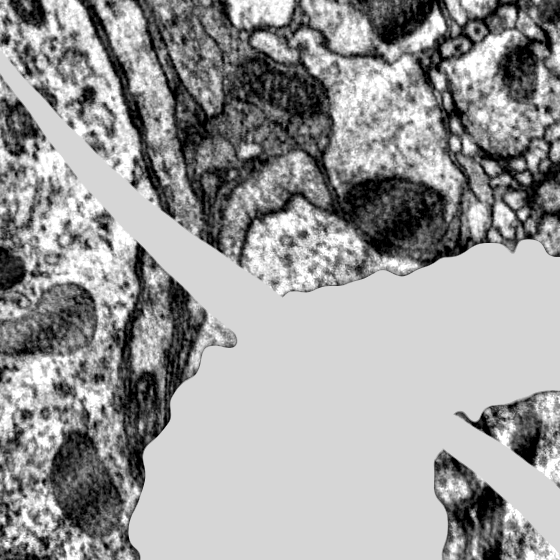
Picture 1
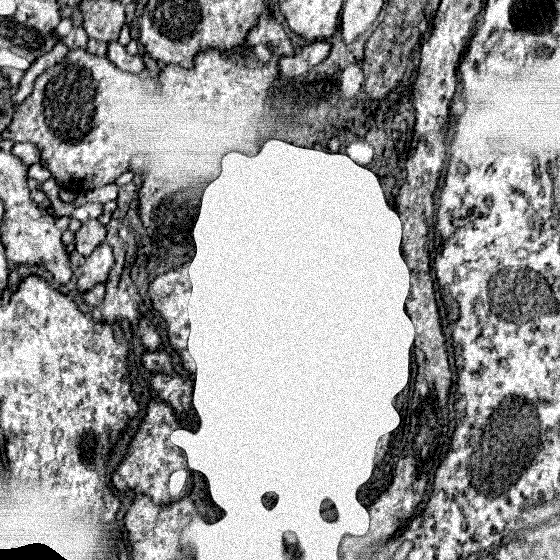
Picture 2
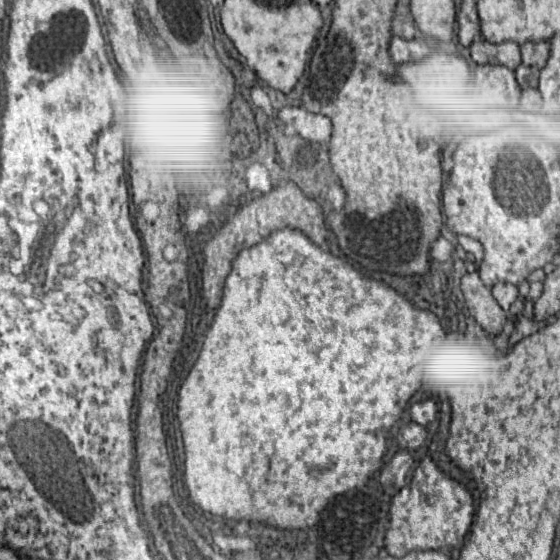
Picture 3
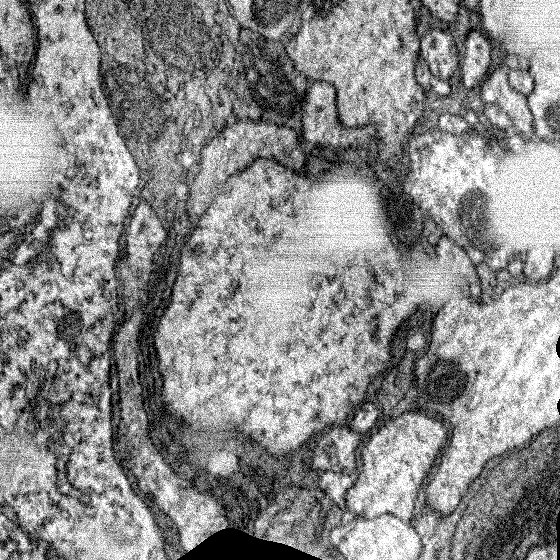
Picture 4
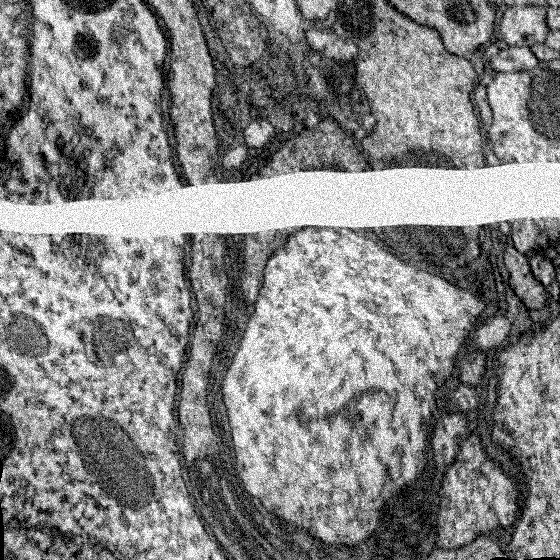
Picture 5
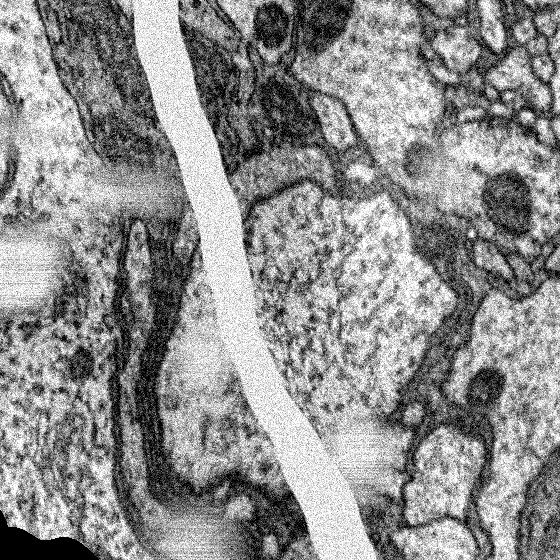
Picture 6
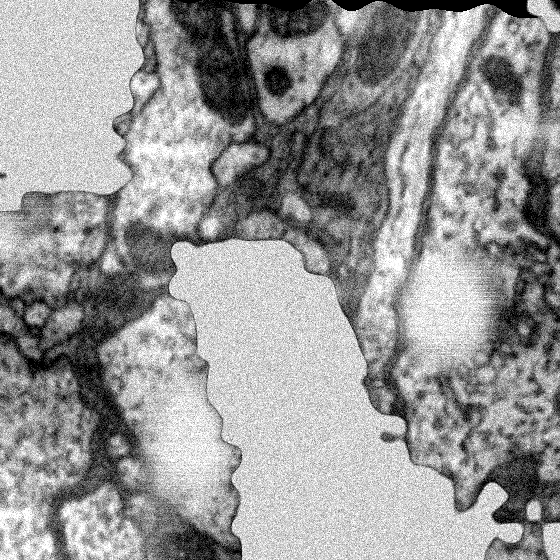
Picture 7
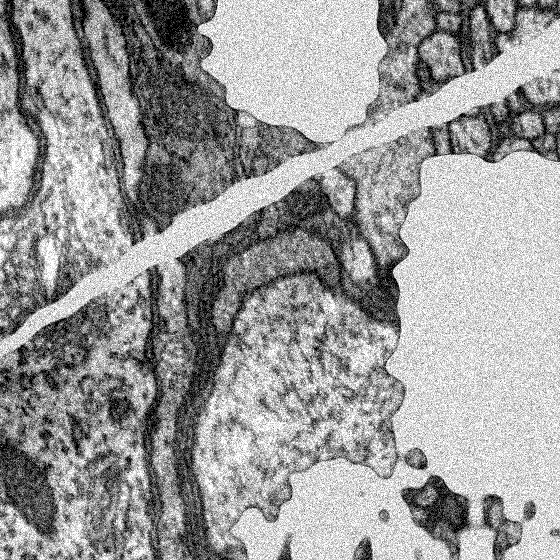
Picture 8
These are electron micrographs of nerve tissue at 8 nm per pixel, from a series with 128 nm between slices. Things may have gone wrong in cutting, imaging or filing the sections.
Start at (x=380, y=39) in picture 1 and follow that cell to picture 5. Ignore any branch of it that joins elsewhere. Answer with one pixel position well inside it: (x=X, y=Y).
(x=462, y=17)

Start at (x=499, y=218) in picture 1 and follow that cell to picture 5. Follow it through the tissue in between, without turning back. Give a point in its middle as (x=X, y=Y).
(x=543, y=268)

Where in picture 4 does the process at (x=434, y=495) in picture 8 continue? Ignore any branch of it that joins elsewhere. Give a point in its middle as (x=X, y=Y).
(x=364, y=422)

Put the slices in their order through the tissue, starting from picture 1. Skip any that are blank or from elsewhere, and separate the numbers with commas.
1, 2, 5, 3, 7, 8, 6, 4

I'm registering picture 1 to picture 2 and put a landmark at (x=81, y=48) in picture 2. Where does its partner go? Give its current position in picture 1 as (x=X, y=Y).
(x=503, y=27)

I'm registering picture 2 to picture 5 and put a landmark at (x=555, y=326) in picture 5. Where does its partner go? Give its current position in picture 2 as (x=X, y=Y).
(x=71, y=300)

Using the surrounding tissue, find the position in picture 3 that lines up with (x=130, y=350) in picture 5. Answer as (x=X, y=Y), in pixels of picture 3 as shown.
(x=87, y=357)

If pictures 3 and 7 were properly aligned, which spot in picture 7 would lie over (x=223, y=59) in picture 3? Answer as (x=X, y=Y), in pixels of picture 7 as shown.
(x=336, y=97)

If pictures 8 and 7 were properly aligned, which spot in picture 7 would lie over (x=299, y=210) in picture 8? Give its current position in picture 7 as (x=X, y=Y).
(x=263, y=188)

